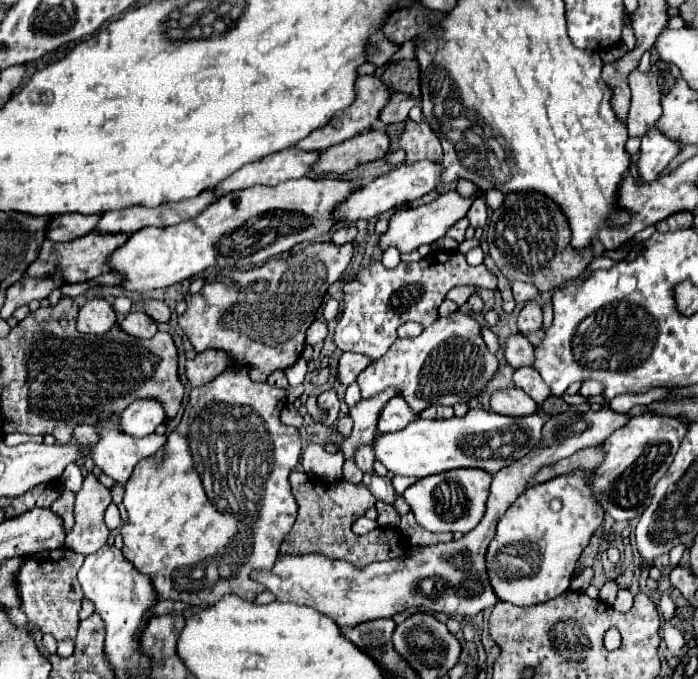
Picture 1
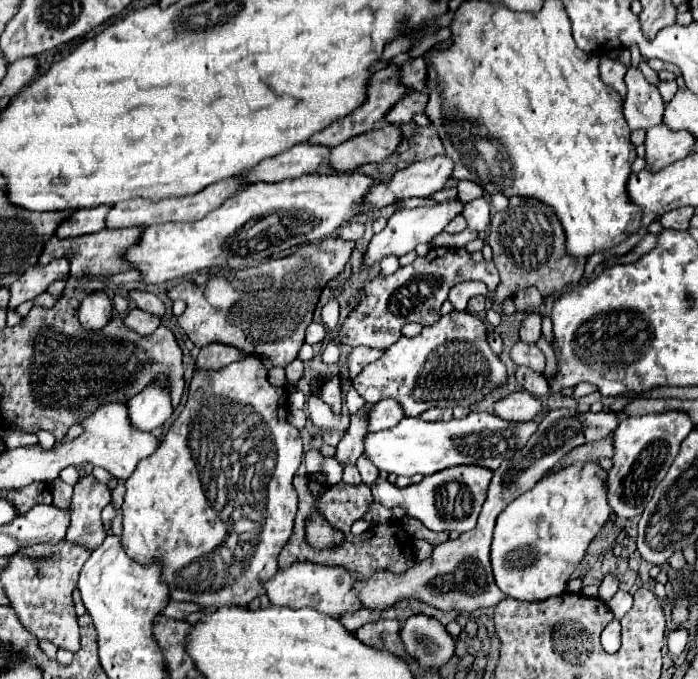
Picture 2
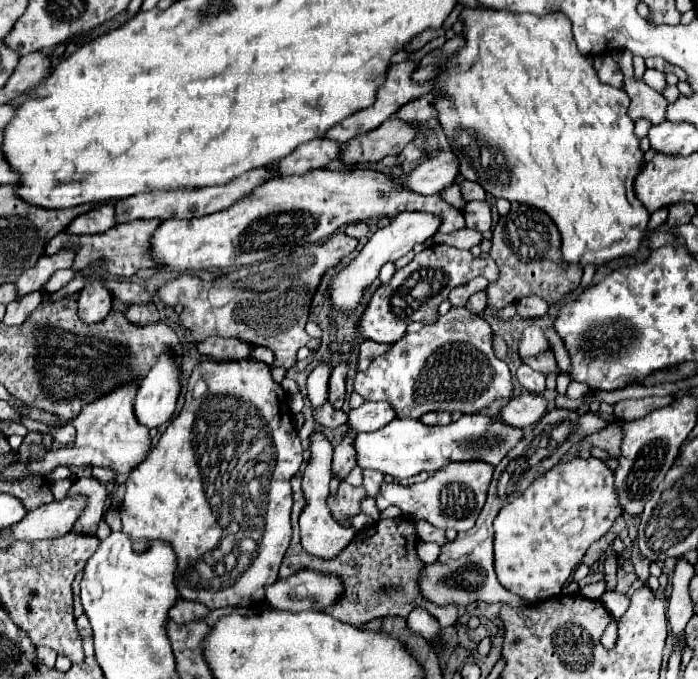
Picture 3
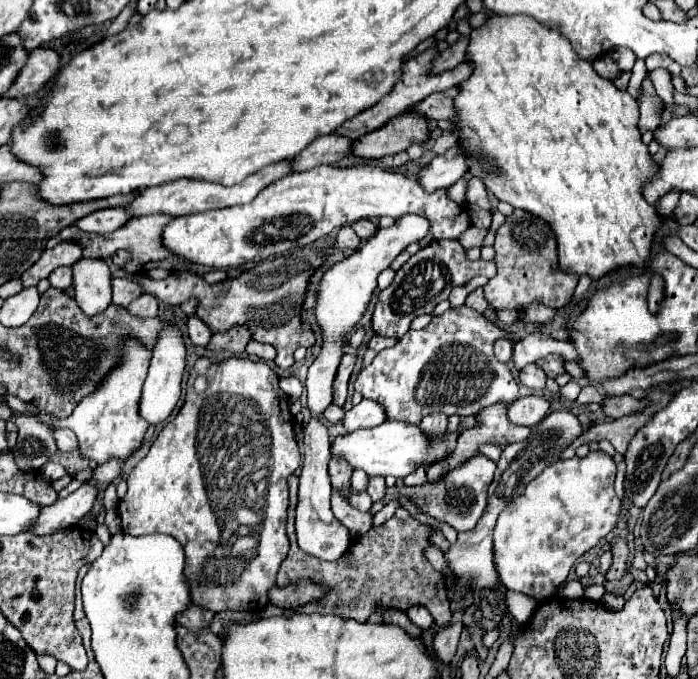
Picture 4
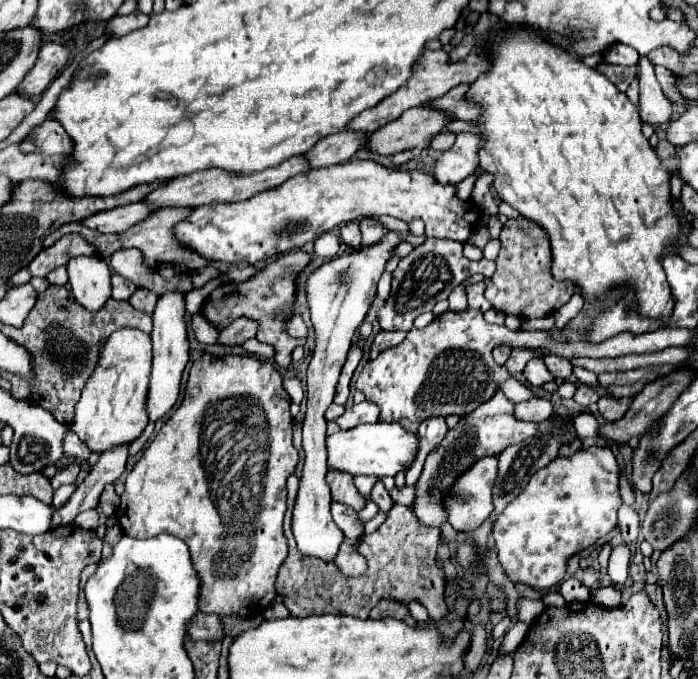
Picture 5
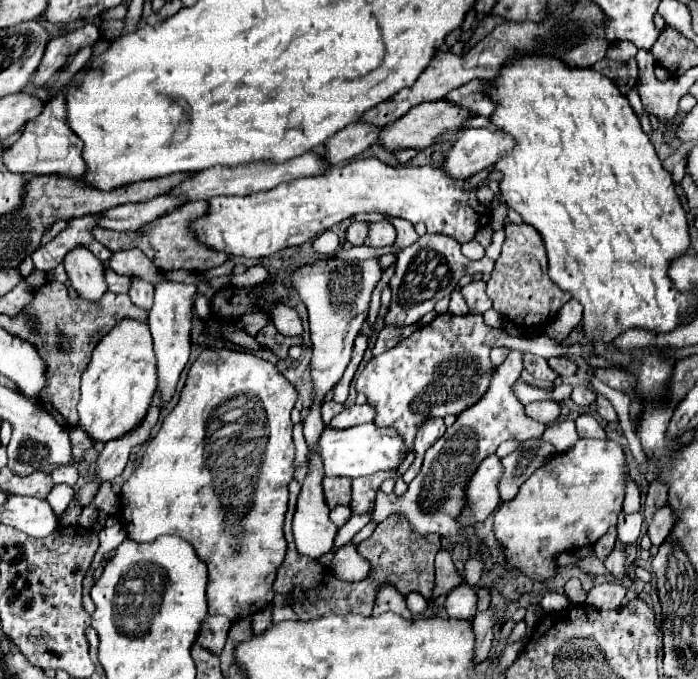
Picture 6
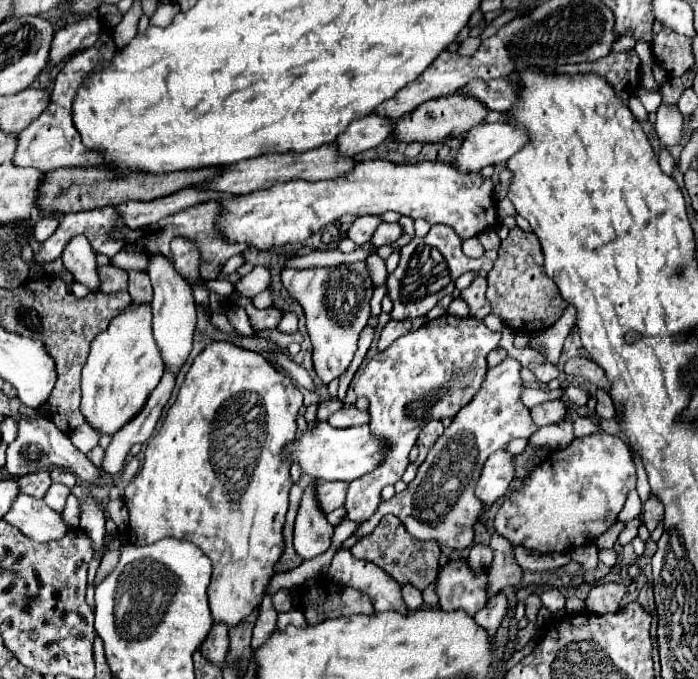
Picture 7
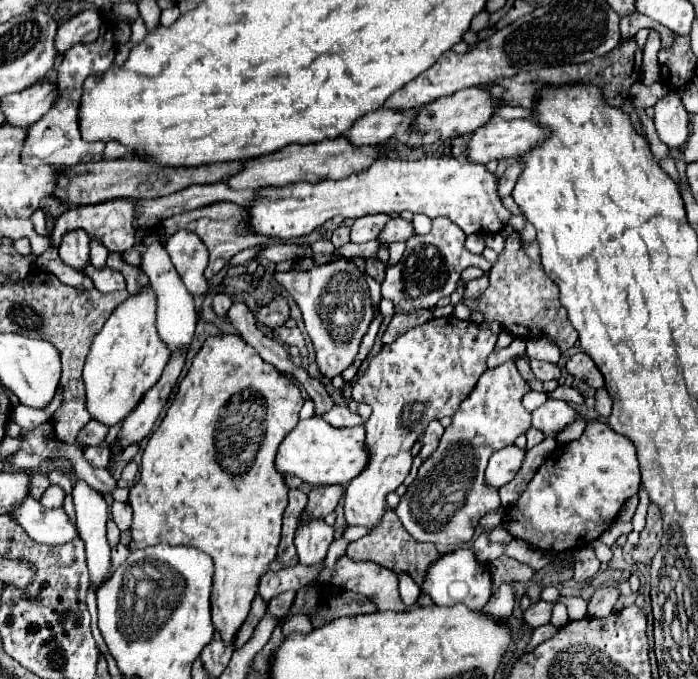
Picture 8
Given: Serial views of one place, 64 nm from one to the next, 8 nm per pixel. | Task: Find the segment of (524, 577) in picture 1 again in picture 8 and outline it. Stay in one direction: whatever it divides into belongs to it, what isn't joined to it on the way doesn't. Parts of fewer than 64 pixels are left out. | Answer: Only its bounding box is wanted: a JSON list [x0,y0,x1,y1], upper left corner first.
[504,420,640,552]

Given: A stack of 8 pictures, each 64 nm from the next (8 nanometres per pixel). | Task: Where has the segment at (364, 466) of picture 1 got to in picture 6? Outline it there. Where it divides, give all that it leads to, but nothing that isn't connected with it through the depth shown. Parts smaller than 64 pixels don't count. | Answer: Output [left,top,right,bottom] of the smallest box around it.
[372,350,544,544]

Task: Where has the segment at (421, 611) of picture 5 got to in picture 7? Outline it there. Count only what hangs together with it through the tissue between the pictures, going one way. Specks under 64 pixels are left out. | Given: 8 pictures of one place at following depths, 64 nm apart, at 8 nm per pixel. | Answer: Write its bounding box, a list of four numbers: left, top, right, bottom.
[402,584,422,610]

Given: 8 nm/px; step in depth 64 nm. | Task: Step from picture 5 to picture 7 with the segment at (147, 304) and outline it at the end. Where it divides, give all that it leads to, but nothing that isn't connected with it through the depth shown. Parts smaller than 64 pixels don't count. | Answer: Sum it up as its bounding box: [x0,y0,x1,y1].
[128,270,152,304]

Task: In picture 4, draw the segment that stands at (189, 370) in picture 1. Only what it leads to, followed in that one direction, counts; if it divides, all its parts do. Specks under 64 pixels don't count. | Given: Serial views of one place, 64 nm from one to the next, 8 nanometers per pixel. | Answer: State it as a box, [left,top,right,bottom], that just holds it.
[208,326,252,352]

